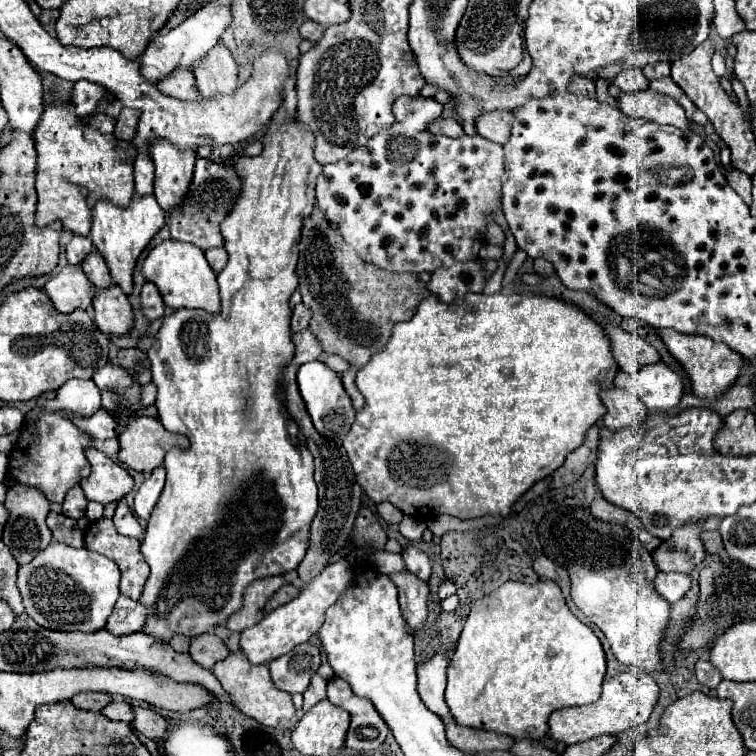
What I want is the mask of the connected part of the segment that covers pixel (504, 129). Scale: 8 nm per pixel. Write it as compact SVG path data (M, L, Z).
M497 110L477 118L477 132L491 142L505 144L511 136L511 124L513 124L513 114Z

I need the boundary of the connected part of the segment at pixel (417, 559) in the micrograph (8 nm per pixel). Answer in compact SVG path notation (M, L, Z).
M409 546L409 548L405 548L403 552L401 552L401 556L403 556L403 560L407 562L407 568L413 572L413 574L417 574L421 580L429 580L431 578L431 560L429 560L429 556L425 554L425 552L421 552L419 548L413 548L413 546Z

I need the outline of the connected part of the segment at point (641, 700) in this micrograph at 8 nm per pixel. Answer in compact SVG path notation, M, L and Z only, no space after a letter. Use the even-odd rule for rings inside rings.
M627 670L603 682L601 698L589 706L571 706L551 714L549 718L549 736L557 742L577 744L597 738L601 734L621 734L627 728L645 724L653 712L653 706L659 700L657 682L641 670Z

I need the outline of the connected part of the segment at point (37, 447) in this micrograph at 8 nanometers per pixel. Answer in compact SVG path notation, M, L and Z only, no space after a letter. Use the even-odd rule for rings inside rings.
M41 410L35 420L25 418L19 442L9 454L9 478L21 486L37 488L45 494L49 502L63 502L65 494L89 476L89 462L85 458L85 448L93 446L95 440L77 428L61 410L47 412Z

